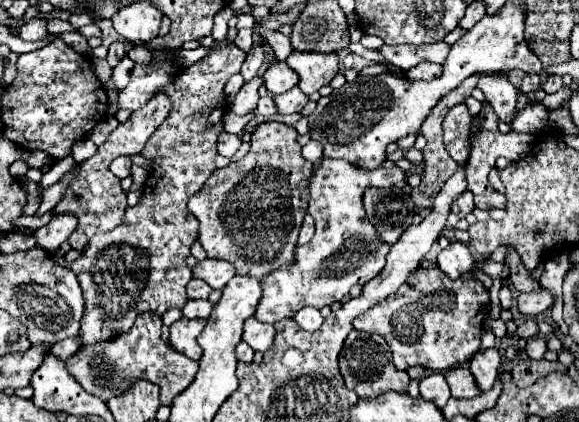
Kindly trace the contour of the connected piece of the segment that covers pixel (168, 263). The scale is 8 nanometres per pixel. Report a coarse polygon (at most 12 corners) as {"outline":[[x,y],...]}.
{"outline":[[226,41],[160,89],[140,203],[68,263],[82,347],[182,309],[198,235],[186,203],[216,169]]}

